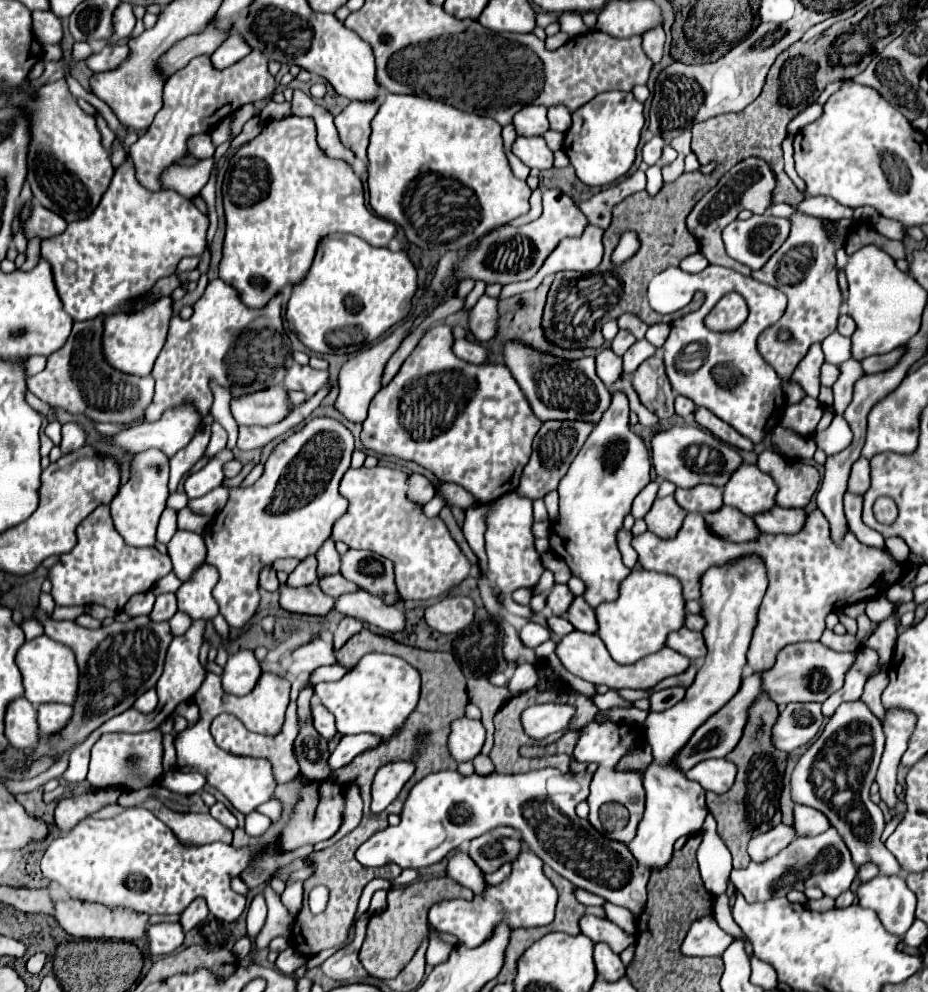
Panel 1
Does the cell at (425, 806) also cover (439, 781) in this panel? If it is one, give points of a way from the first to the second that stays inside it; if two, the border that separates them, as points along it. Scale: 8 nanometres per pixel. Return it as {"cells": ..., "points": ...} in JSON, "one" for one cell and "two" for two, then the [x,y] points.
{"cells":"one","points":[[429,792]]}

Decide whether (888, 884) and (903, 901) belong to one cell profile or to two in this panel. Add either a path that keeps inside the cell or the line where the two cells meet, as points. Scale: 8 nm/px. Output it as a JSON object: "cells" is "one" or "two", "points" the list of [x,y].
{"cells":"one","points":[[890,895],[905,895]]}

